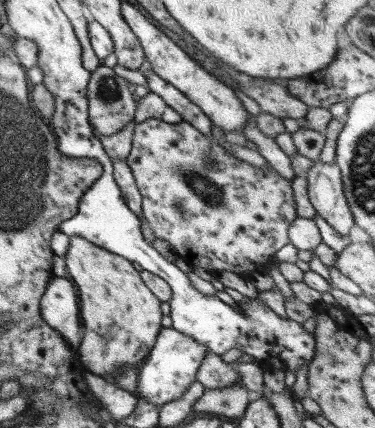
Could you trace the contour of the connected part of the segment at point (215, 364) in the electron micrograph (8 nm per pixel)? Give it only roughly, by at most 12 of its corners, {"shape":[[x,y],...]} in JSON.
{"shape":[[213,351],[196,380],[207,390],[235,386],[238,371]]}

